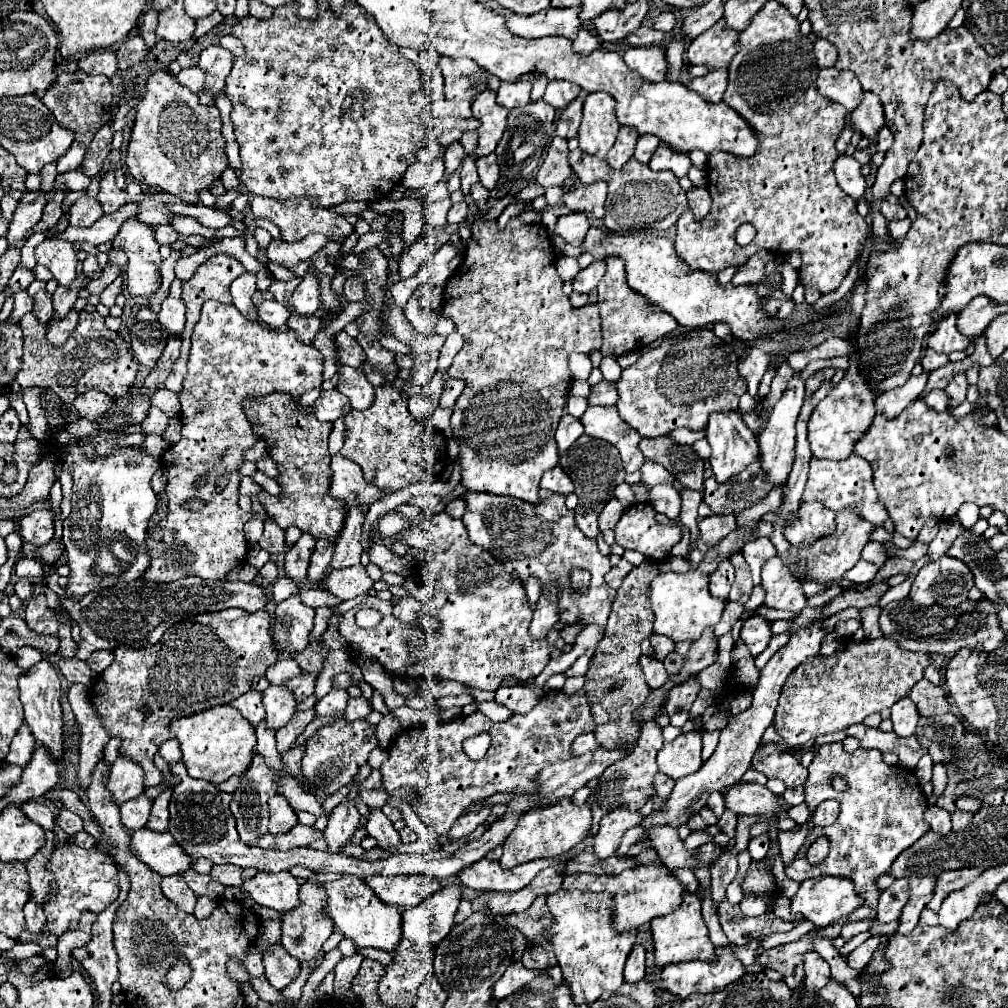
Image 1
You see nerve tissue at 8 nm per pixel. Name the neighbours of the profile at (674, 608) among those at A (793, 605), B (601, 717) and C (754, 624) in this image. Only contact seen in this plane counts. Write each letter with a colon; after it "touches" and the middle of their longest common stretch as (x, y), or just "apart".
A: apart
B: touches (650, 603)
C: apart

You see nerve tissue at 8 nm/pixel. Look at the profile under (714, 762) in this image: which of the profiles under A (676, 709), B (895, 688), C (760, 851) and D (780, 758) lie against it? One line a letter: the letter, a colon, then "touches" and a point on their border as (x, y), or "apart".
A: apart
B: touches (785, 682)
C: apart
D: touches (753, 755)

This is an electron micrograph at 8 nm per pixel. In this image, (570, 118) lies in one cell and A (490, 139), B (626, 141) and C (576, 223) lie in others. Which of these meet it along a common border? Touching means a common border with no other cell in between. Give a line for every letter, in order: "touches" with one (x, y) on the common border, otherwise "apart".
A: apart
B: apart
C: apart

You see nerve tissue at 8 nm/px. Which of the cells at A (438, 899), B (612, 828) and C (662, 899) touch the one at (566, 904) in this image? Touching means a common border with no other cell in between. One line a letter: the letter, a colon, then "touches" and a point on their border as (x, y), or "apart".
A: apart
B: apart
C: touches (612, 905)

